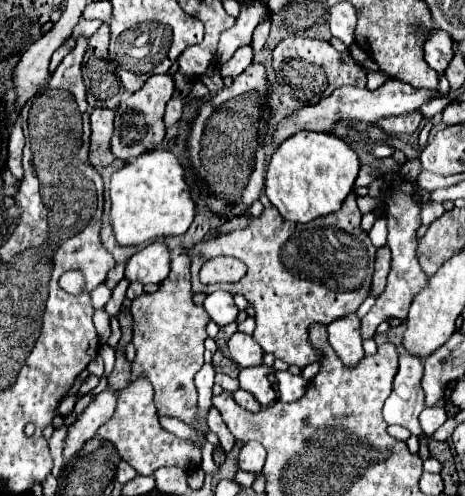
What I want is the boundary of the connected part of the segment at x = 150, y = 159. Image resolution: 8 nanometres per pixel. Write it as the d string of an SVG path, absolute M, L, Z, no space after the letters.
M152 149L142 153L132 163L126 163L122 169L112 173L110 199L110 221L120 245L138 245L168 235L182 235L188 231L196 215L196 205L184 177L184 167L168 149Z

